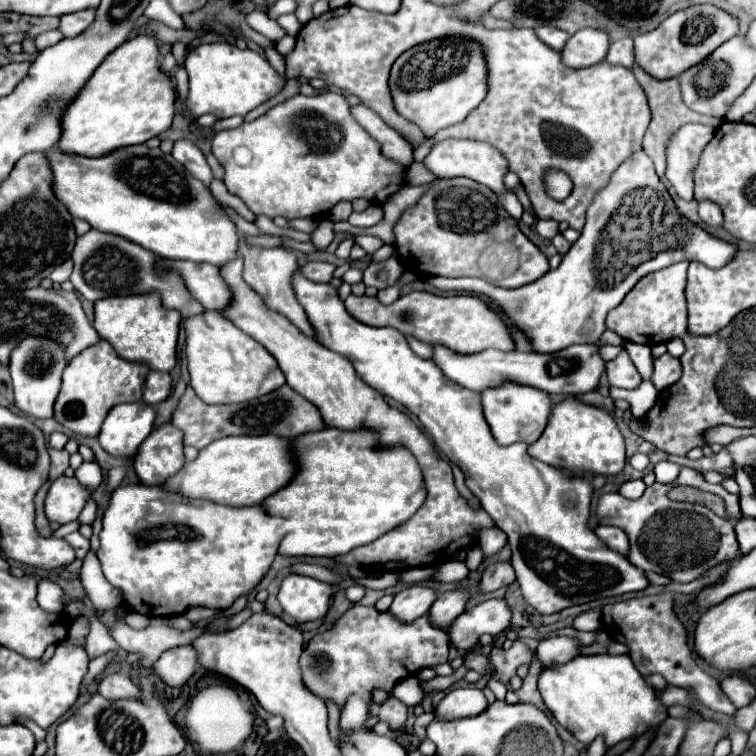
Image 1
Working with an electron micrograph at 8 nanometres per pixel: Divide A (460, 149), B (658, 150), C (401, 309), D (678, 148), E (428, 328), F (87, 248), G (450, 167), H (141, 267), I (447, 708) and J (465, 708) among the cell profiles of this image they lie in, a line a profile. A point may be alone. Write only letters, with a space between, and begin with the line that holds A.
A G
B
C E
D
F H
I J

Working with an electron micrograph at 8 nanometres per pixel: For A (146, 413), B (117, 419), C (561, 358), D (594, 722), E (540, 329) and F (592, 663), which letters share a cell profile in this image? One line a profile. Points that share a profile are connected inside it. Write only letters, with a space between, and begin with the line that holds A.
A B
C
D F
E

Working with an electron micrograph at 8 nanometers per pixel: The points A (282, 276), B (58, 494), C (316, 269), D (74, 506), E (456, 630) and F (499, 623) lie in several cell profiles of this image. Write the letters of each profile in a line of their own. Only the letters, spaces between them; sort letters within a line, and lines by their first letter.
A
B D
C
E F

